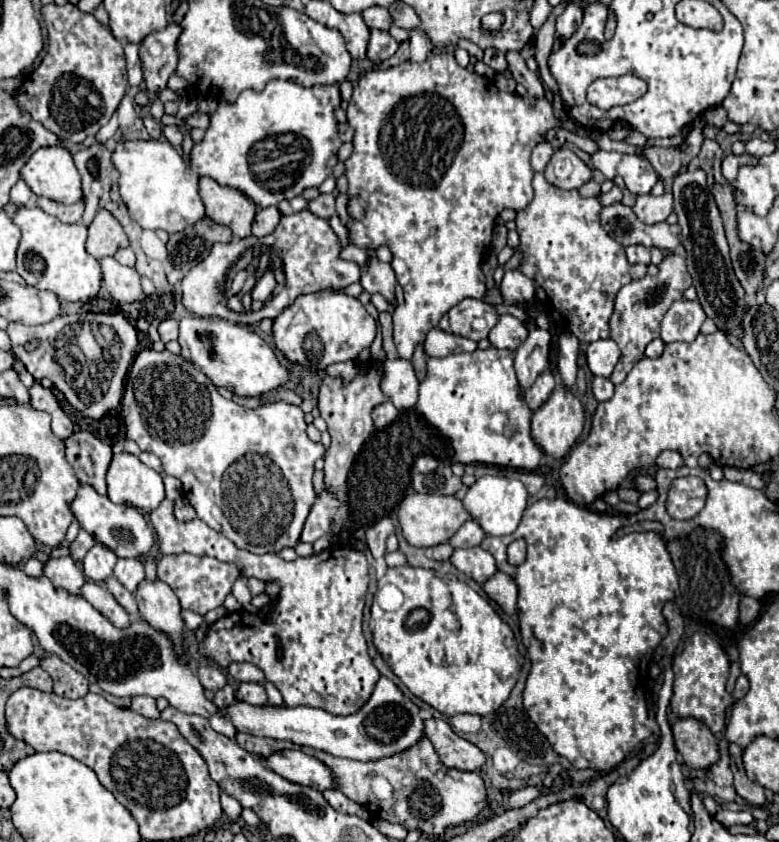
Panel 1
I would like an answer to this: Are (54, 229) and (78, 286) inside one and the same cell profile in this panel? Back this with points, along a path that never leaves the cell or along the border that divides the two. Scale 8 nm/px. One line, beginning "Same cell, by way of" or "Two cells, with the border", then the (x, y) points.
Same cell, by way of (68, 259)

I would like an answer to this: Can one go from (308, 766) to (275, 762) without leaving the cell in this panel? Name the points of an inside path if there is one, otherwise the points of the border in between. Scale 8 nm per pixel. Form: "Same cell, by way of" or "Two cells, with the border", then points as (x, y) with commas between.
Same cell, by way of (286, 769)

